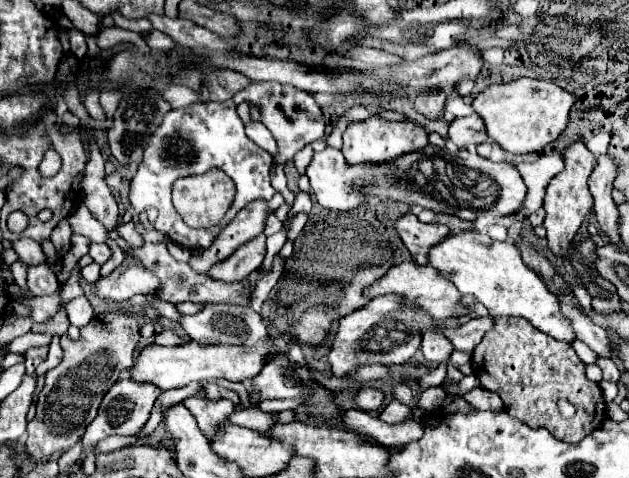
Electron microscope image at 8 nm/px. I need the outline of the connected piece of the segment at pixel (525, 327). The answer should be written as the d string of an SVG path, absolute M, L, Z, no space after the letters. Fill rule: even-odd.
M515 318L515 320L493 320L493 328L475 346L471 364L473 364L473 374L481 380L481 386L485 390L489 390L489 392L499 394L499 398L503 400L505 412L509 416L521 420L523 424L531 426L531 428L547 428L555 438L559 438L563 442L579 442L587 434L591 434L595 428L599 428L599 424L603 422L607 404L603 400L601 388L599 388L599 384L587 380L585 364L579 360L575 350L567 342L553 340L551 336L531 328L531 324L527 320L521 320L521 318ZM561 398L569 400L575 406L577 412L575 412L573 418L563 418L559 414L557 402Z

